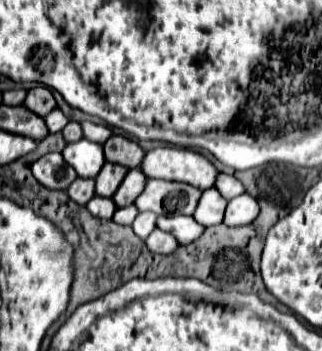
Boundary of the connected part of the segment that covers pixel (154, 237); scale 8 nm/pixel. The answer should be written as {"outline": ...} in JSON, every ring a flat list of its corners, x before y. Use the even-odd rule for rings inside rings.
{"outline":[[153,230,151,236,145,240,145,244,151,252,157,252,157,254,171,254,179,248,179,242,175,240,175,236,163,230]]}

